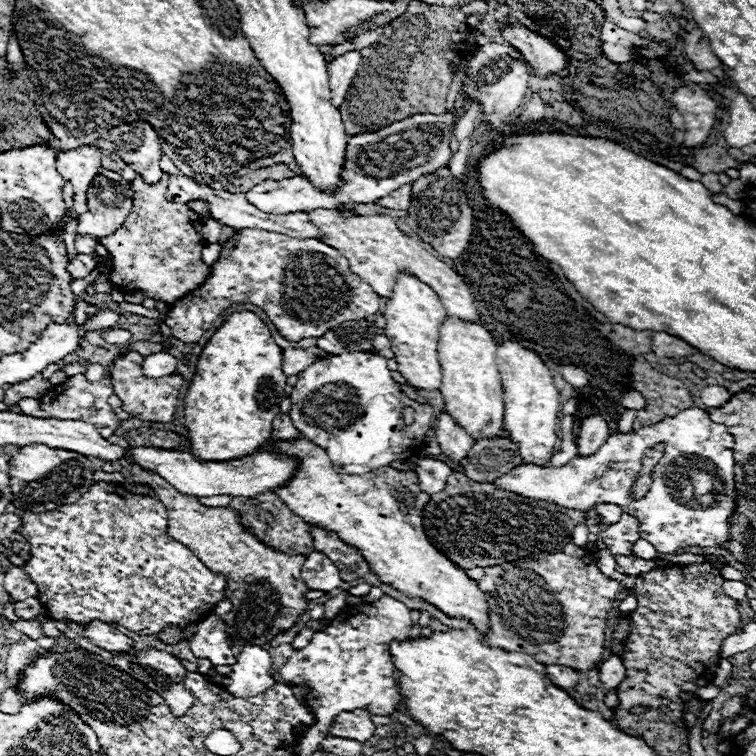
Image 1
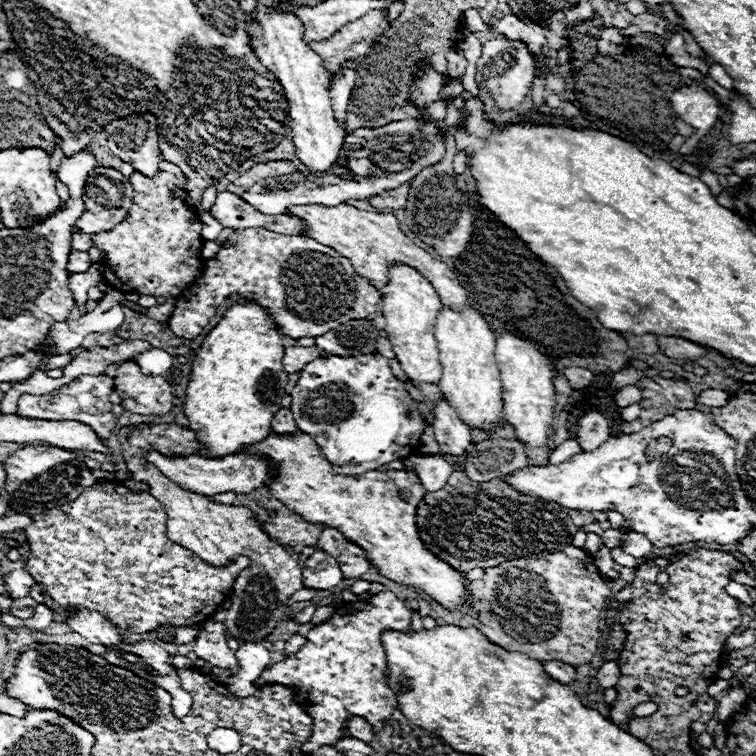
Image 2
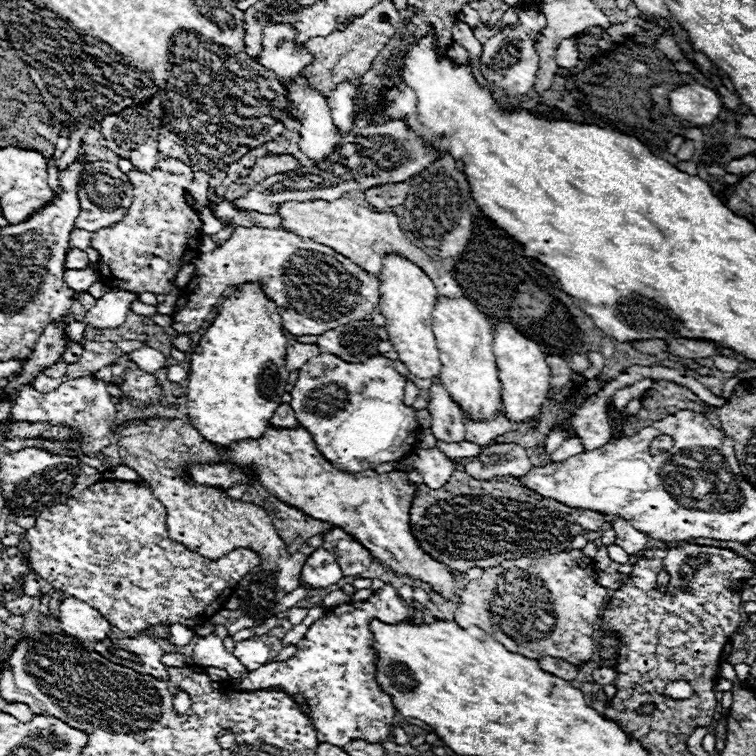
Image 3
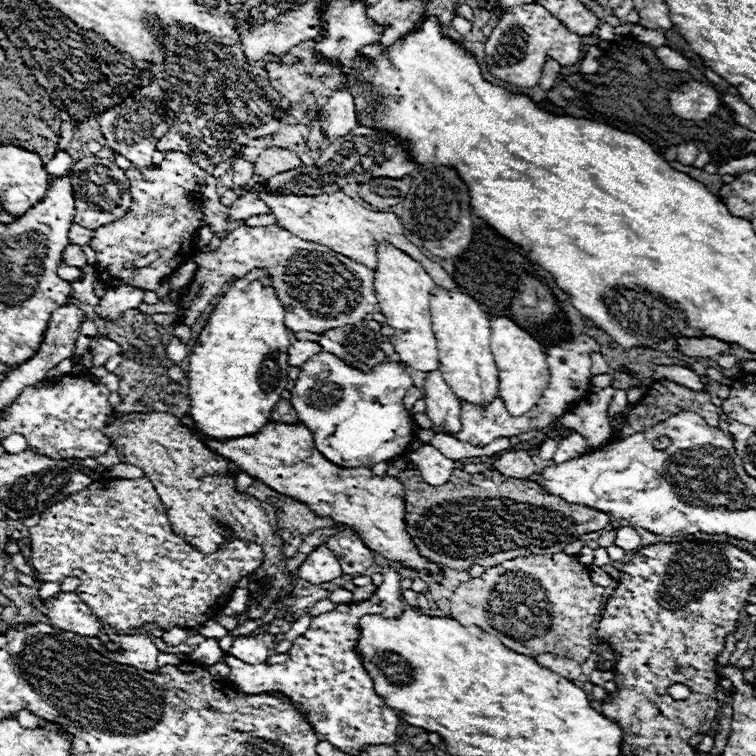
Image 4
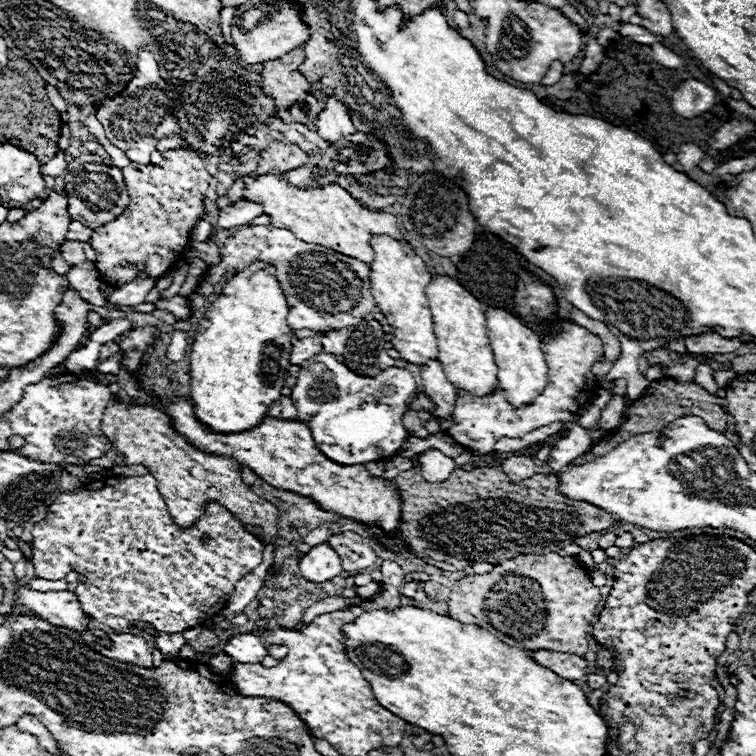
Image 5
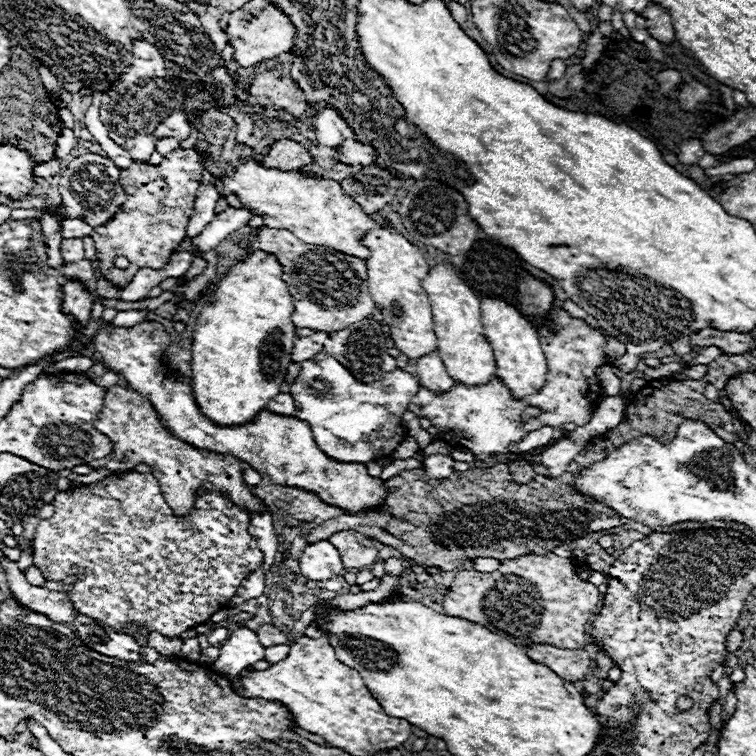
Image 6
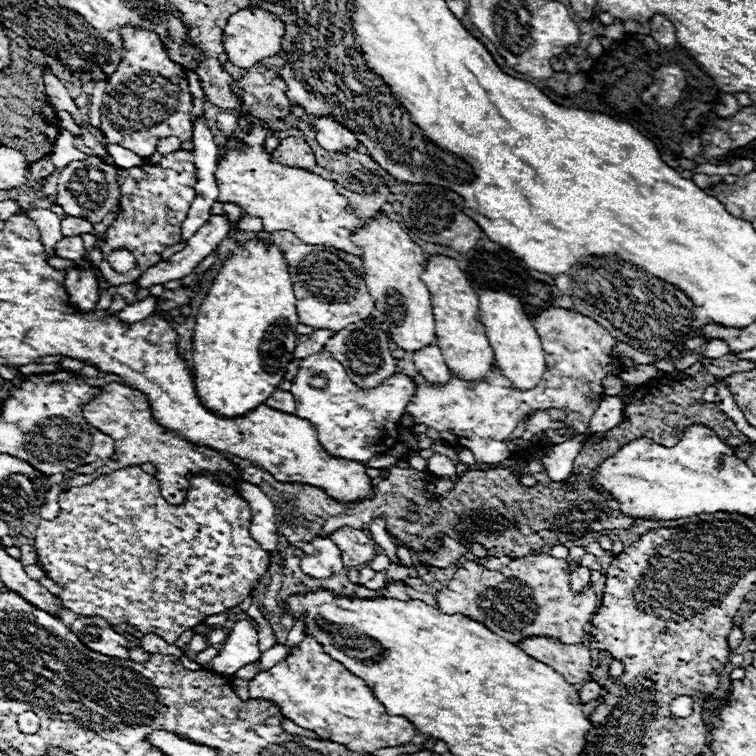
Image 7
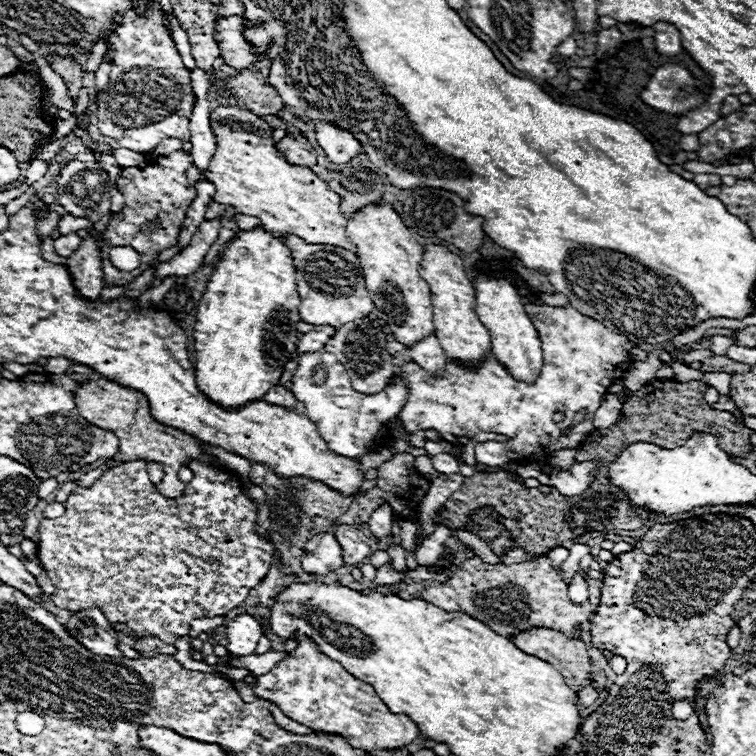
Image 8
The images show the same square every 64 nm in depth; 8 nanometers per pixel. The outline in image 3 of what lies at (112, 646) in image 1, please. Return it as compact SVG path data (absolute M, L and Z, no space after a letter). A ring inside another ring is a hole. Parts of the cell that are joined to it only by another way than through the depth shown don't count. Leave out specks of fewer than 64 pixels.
M66 598L60 602L58 624L66 634L88 642L104 640L110 632L110 624L96 610L92 610L92 606L76 598Z

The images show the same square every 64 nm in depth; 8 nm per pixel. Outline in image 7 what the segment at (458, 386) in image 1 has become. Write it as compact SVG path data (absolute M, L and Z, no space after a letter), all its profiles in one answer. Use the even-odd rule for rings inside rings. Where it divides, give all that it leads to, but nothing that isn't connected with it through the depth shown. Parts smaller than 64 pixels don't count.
M434 254L428 258L420 278L428 286L432 296L432 308L436 320L436 344L444 354L446 366L458 378L470 378L470 380L482 378L494 364L494 354L478 316L478 296L472 284L468 282L466 274L460 270L458 260Z

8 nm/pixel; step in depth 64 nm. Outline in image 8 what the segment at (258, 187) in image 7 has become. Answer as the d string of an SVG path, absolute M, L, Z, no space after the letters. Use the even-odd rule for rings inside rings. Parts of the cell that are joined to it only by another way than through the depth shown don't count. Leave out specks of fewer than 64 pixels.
M218 106L210 114L210 128L212 134L216 136L216 152L204 176L216 186L212 202L232 206L238 214L260 218L262 226L266 230L272 230L272 234L294 234L306 240L308 244L330 244L356 252L356 246L346 236L348 218L344 218L344 214L340 214L338 210L340 206L338 194L332 192L328 184L320 180L310 168L292 166L284 160L284 154L272 142L274 128L264 118L256 116L244 106Z

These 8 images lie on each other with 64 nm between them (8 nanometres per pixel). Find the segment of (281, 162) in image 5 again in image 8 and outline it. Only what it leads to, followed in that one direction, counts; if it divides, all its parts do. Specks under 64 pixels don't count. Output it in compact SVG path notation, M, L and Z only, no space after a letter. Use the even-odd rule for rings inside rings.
M288 134L278 142L278 150L284 158L296 166L312 168L316 164L316 152L302 134Z

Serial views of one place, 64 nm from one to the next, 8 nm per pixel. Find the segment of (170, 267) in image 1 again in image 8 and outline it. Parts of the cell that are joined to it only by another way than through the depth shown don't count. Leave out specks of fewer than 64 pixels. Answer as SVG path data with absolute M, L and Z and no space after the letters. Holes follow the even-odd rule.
M174 152L168 156L156 158L152 164L134 168L124 168L120 172L120 178L116 180L118 190L124 194L126 202L124 208L116 214L112 214L108 228L104 232L102 242L102 258L104 258L104 282L108 286L128 286L138 274L142 274L146 268L150 268L158 254L170 246L178 244L178 234L182 228L182 222L186 220L186 210L196 198L196 188L188 184L184 172L192 164L192 156L188 152ZM114 246L130 246L140 254L140 268L132 272L120 272L112 266L108 260L108 250Z

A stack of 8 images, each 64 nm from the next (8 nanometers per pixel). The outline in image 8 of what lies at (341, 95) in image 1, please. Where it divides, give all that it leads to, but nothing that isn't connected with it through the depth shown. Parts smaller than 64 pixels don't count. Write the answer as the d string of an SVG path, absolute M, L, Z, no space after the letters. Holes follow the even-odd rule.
M314 122L314 124L316 124L318 144L322 146L330 162L346 164L362 152L360 142L348 130L340 130L338 126L328 122Z

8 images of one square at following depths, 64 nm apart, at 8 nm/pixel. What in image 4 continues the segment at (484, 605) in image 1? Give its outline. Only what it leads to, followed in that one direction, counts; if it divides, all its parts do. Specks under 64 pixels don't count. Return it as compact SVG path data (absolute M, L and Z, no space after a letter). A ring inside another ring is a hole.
M268 422L260 434L250 438L230 438L212 440L206 438L206 446L220 456L226 456L240 470L258 478L272 490L308 504L318 516L330 516L338 524L346 524L364 538L370 550L386 556L388 560L402 562L414 570L438 572L440 568L426 558L422 558L406 532L404 522L404 484L398 478L374 476L370 468L360 470L340 470L340 466L328 462L316 448L312 432L304 424L282 424Z

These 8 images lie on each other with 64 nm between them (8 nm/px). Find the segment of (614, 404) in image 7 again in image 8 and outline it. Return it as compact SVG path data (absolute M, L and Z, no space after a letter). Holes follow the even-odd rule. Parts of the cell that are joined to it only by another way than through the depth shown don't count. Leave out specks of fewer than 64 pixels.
M604 394L604 402L594 414L594 426L596 428L610 428L612 424L618 422L622 414L622 402L616 394Z

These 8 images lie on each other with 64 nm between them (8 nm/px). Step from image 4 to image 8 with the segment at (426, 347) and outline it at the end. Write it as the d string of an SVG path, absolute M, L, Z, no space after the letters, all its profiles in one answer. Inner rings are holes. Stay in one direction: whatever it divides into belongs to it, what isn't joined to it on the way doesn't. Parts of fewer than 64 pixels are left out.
M368 204L360 212L348 216L346 234L356 246L368 294L372 296L376 308L388 316L388 328L398 342L412 346L432 334L434 322L430 288L418 274L424 250L404 226L398 212L394 212L390 204Z

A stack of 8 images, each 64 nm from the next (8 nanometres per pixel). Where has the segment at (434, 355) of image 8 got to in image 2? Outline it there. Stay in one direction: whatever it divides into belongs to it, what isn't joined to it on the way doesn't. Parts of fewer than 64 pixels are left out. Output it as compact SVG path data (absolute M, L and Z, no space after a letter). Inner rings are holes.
M440 398L434 406L434 422L432 422L432 430L434 430L434 438L438 440L438 444L442 446L442 454L454 454L454 456L462 456L466 446L472 444L470 438L470 430L468 426L460 420L460 416L456 414L456 410L446 402L446 398Z

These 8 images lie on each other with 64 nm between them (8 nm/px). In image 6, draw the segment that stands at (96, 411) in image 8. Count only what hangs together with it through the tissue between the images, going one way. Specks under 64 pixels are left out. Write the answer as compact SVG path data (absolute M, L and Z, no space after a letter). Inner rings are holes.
M124 386L108 388L104 408L94 420L94 426L114 442L114 450L110 454L110 462L106 464L106 468L110 468L112 472L124 472L136 464L148 464L152 468L152 474L160 482L164 500L168 502L168 506L172 506L174 514L188 514L194 508L194 494L198 486L222 492L236 506L242 506L250 512L264 510L260 500L244 484L240 462L234 456L200 450L188 442L182 442L160 424L160 418L152 404L142 394L130 388Z

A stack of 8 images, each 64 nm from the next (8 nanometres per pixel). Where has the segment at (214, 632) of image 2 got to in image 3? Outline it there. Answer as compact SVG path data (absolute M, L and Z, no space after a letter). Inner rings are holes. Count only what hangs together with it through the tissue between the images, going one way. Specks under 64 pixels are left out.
M384 584L366 601L340 604L332 608L324 618L308 628L304 638L296 644L296 652L286 662L270 662L258 670L248 672L230 652L226 652L222 638L216 634L204 636L194 646L194 664L224 668L232 680L242 680L242 688L248 692L280 688L294 702L306 706L306 716L312 720L318 742L344 748L352 740L364 740L370 744L382 744L390 738L390 720L396 714L392 700L384 694L376 682L374 652L370 650L372 634L368 630L370 618L380 618L388 624L398 624L410 618L412 608L398 596L392 584Z

